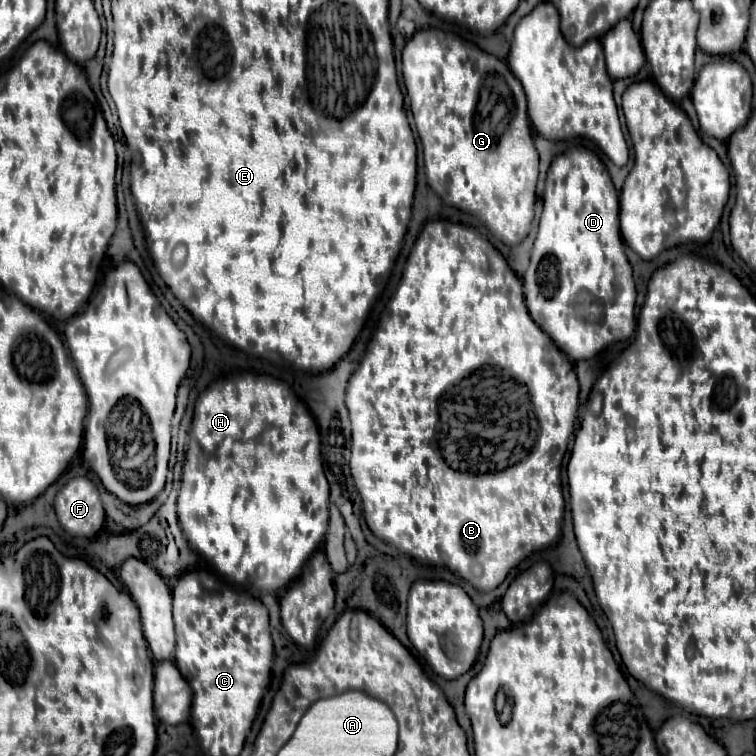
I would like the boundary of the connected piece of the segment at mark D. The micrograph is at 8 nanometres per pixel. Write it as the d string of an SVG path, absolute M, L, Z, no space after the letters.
M582 145L560 153L548 169L544 211L540 217L530 267L524 273L522 281L526 305L532 319L574 361L590 359L610 343L630 339L630 335L634 333L636 285L632 279L632 265L628 265L628 257L624 253L620 237L618 191L600 157Z

